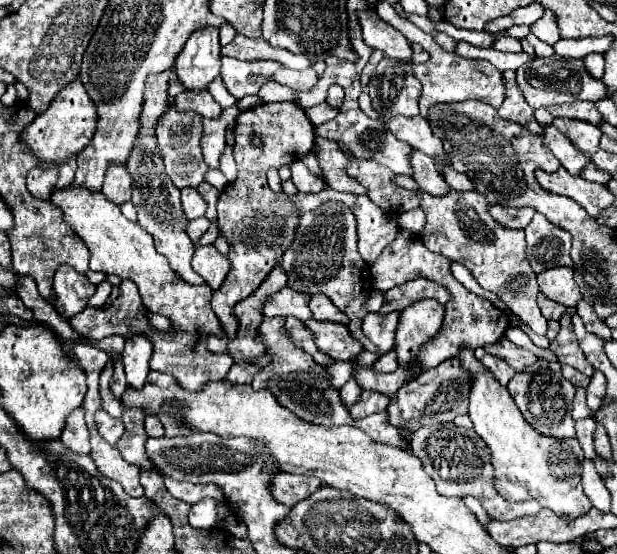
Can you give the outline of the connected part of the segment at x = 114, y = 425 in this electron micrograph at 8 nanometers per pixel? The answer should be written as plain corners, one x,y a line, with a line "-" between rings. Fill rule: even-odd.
99,410
99,412
95,414
95,422
97,422
97,426
99,426
101,436
103,436
109,444
115,446
117,440
121,438
121,434
123,434
123,422
117,420
117,418
113,418
113,416
109,416
105,410

